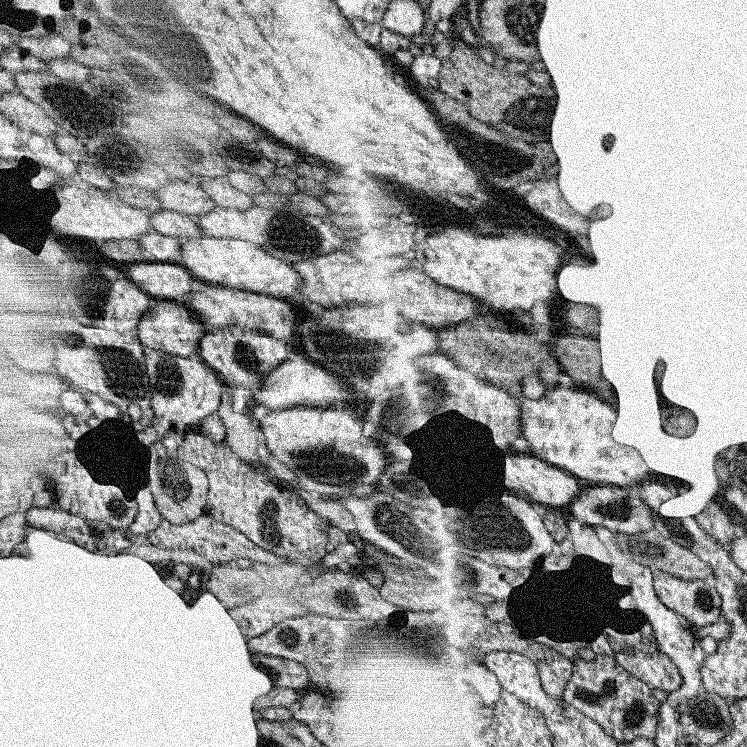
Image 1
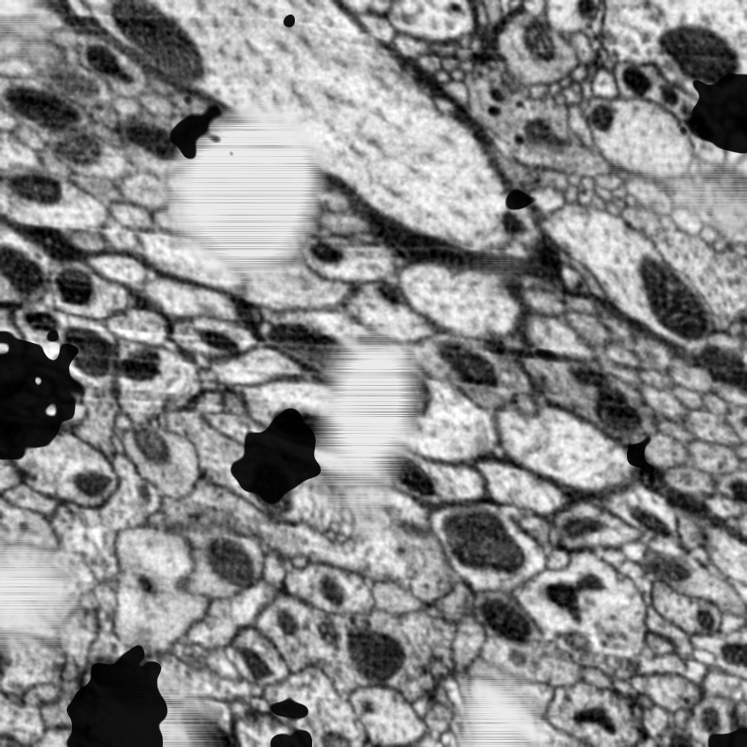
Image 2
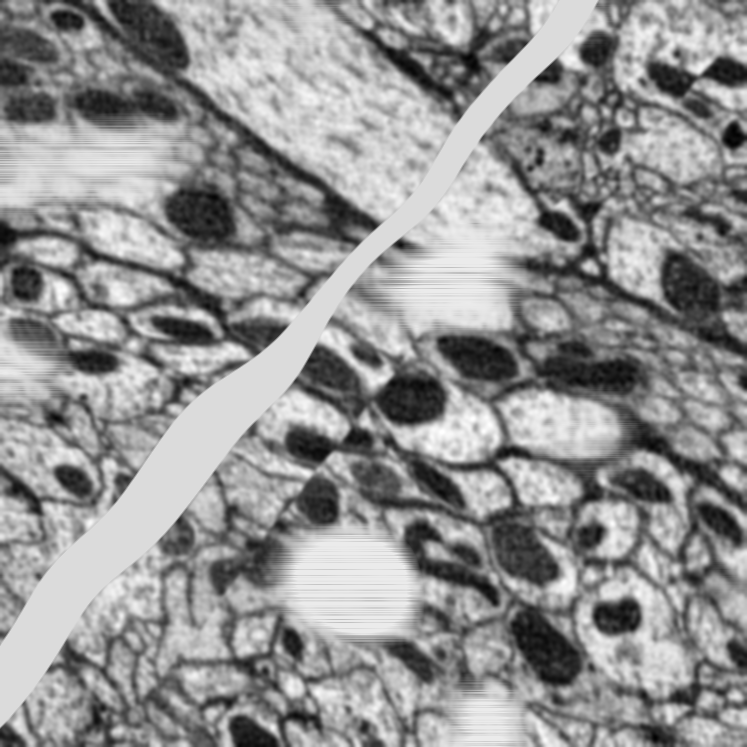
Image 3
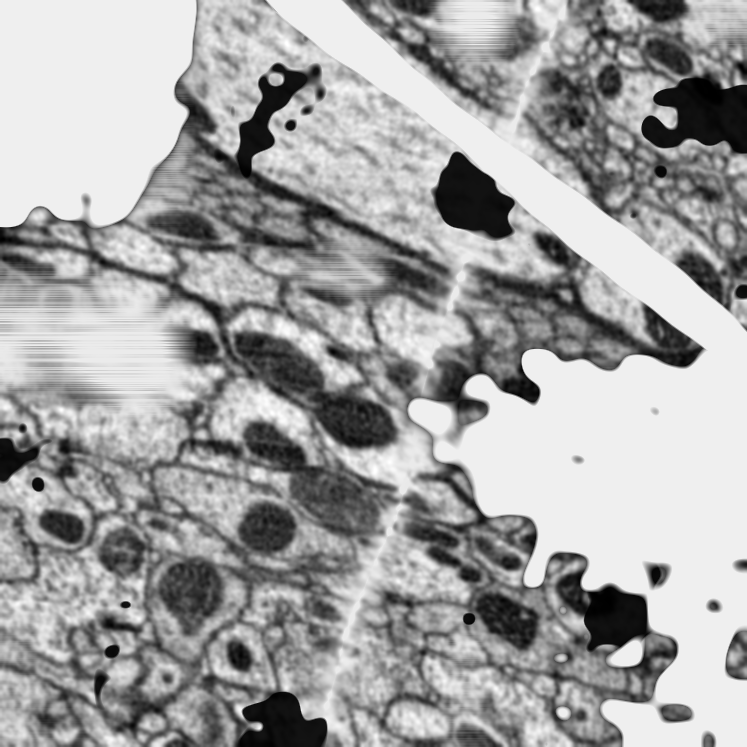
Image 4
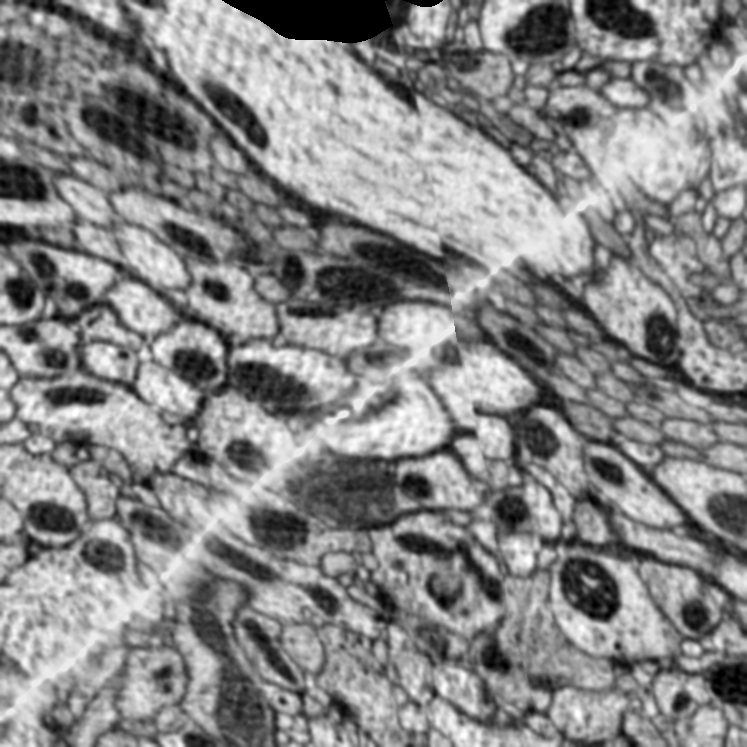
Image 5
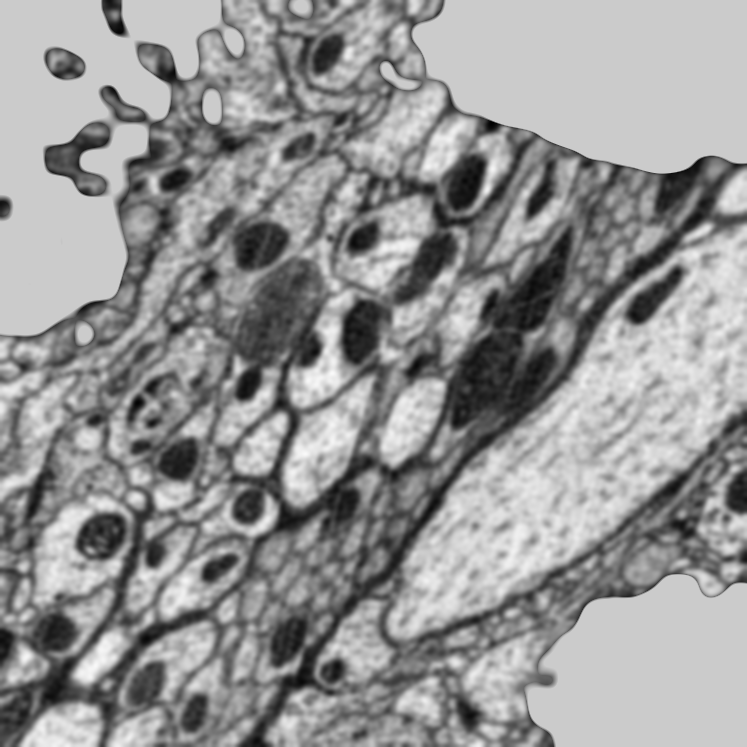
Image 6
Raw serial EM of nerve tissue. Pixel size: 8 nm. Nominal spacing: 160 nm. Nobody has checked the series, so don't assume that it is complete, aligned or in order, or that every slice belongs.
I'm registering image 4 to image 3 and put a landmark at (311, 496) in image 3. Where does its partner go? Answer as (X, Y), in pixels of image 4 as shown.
(262, 518)

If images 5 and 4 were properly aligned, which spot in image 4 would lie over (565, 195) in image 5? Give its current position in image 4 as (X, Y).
(597, 160)

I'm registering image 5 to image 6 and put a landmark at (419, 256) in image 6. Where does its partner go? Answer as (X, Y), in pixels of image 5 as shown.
(242, 397)

